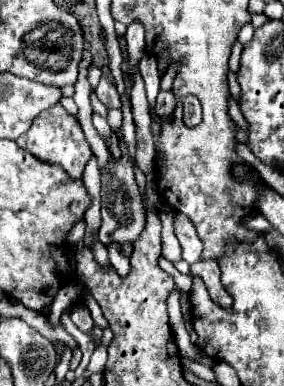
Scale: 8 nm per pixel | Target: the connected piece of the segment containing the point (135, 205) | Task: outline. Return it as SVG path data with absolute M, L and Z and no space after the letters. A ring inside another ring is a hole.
M116 130L116 134L120 136L120 148L122 148L124 156L120 162L110 162L108 170L102 172L102 226L100 226L98 234L110 234L112 242L134 246L136 238L140 238L140 234L144 232L146 210L142 204L140 188L134 180L134 170L132 170L130 156L128 156L124 140L122 140L122 132Z

